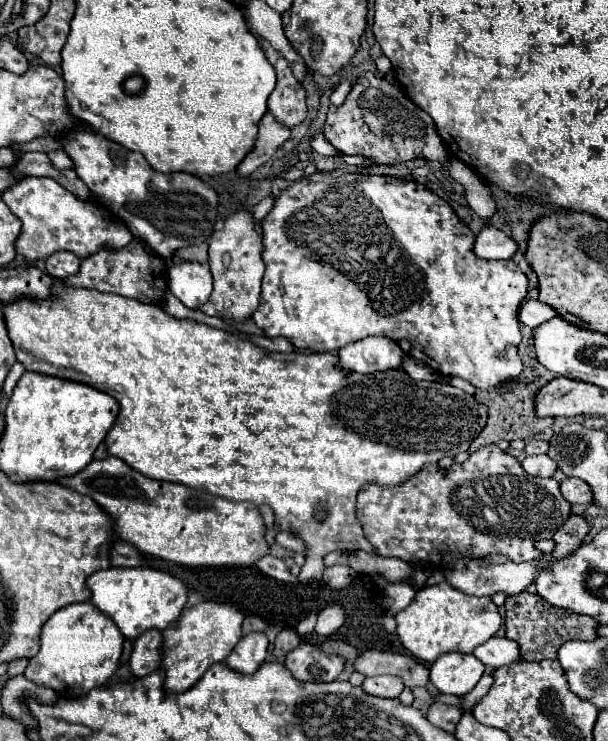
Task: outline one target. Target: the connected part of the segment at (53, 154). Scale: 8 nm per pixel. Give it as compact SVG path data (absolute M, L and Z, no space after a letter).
M50 151L48 157L50 157L50 163L54 169L74 169L72 159L64 151Z

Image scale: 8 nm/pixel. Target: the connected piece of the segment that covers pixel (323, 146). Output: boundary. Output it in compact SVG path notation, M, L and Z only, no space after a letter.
M316 133L316 135L310 139L310 147L312 147L316 153L320 153L320 155L338 155L338 151L332 149L332 145L324 139L322 133Z

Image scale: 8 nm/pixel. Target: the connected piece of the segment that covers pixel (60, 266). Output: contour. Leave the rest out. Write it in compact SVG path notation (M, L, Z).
M58 251L46 259L46 271L54 279L66 279L80 269L80 259L70 251Z

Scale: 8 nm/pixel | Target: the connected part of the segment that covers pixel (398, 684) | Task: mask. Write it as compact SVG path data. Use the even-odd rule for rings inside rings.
M382 675L366 679L362 687L366 693L376 697L398 697L404 689L404 683L396 676Z

